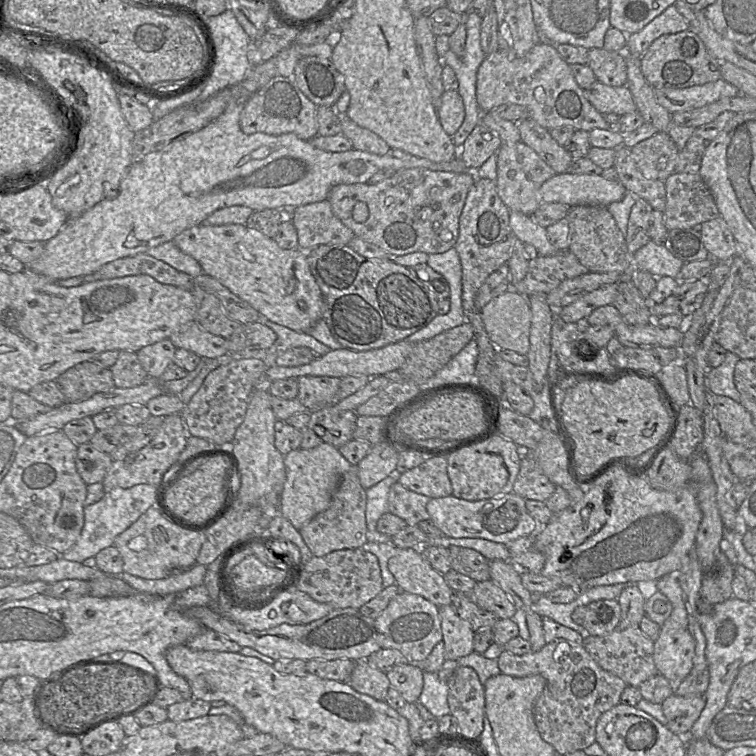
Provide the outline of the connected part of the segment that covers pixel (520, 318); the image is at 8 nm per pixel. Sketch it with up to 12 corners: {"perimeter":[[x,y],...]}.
{"perimeter":[[510,288],[480,312],[498,349],[528,353],[531,312]]}

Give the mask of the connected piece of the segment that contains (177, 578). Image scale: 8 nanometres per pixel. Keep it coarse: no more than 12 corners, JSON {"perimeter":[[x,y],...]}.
{"perimeter":[[206,566],[145,579],[115,576],[139,592],[165,596],[202,585]]}

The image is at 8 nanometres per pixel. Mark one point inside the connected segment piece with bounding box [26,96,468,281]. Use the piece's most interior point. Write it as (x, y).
(165, 192)

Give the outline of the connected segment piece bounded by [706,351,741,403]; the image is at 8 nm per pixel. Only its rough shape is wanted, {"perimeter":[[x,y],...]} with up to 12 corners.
{"perimeter":[[726,353],[717,368],[709,368],[707,389],[737,403],[741,396],[734,383],[740,358]]}

